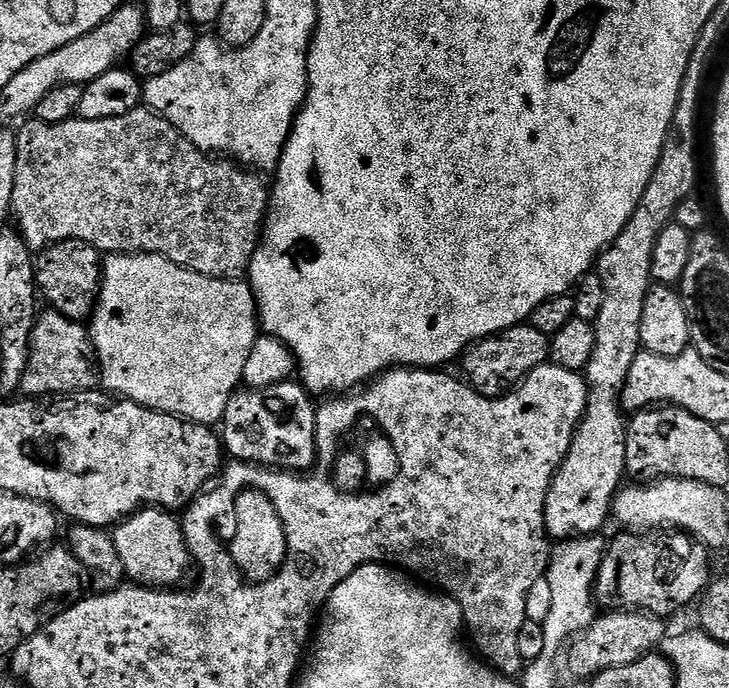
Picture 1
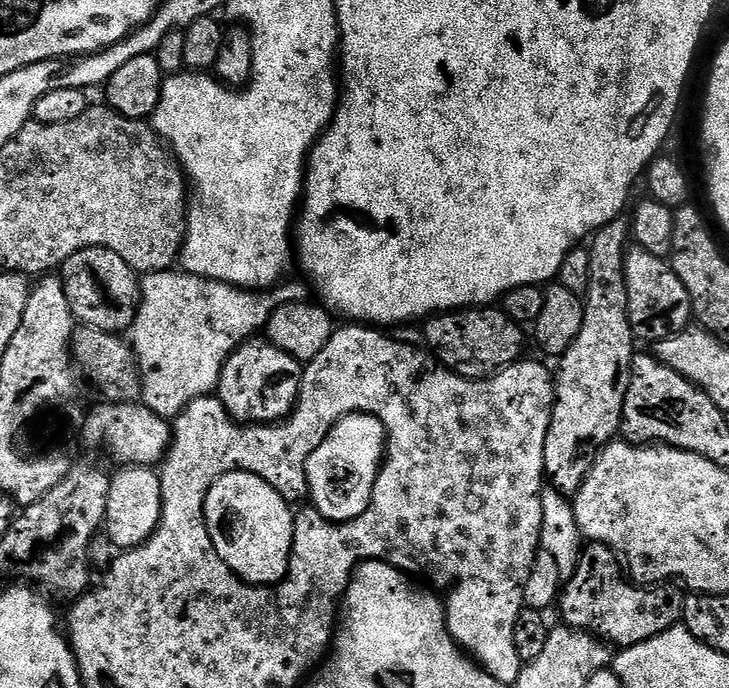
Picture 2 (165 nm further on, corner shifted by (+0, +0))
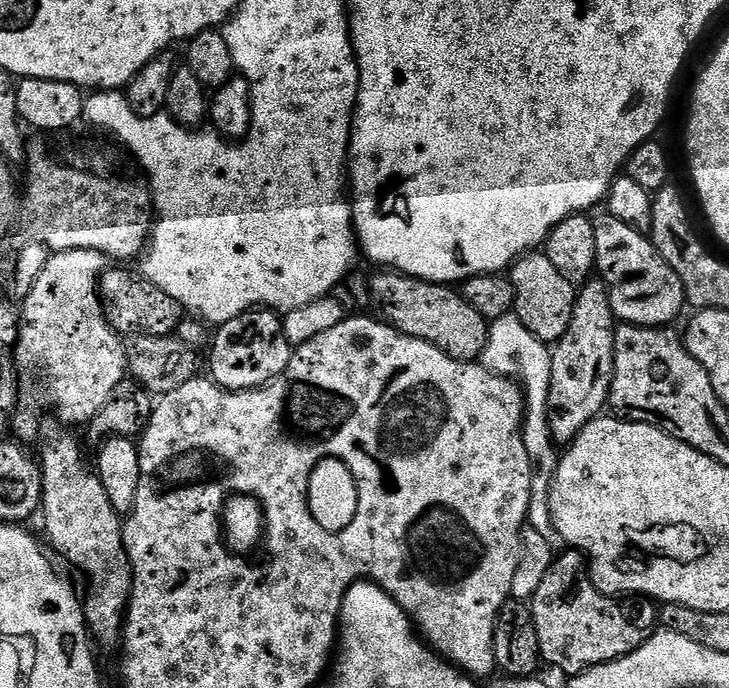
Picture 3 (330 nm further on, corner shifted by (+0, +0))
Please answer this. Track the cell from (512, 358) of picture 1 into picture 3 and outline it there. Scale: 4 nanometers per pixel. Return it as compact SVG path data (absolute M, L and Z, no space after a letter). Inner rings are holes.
M380 270L372 280L372 296L380 303L379 315L402 334L430 342L450 358L476 362L483 357L488 341L490 321L455 287L446 284L431 284L413 276L405 276L395 270Z

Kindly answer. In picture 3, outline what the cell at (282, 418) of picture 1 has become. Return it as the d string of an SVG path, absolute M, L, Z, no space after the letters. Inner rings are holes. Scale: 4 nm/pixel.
M253 310L243 312L238 318L219 325L212 340L212 357L208 368L212 383L227 392L249 392L264 388L272 380L277 380L288 370L292 361L293 345L284 333L284 321L275 312Z

